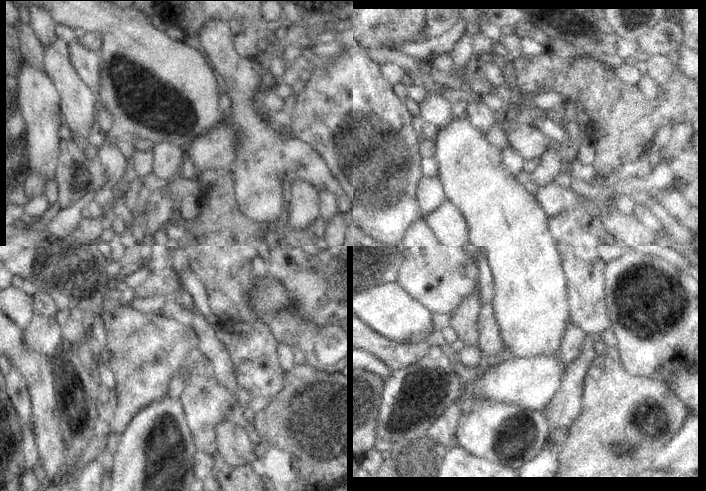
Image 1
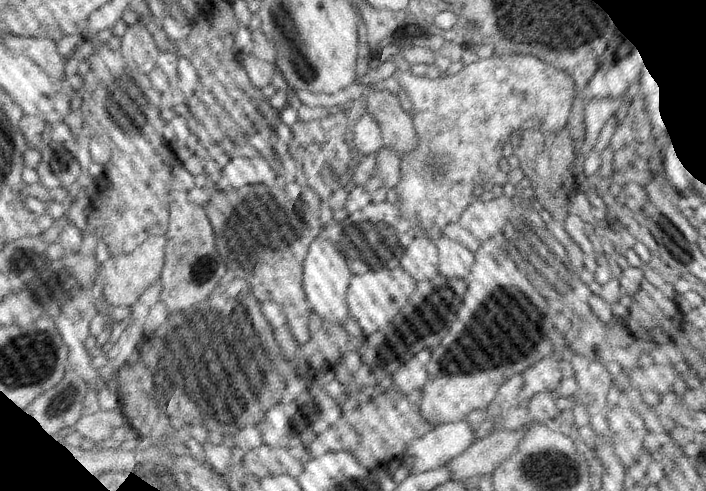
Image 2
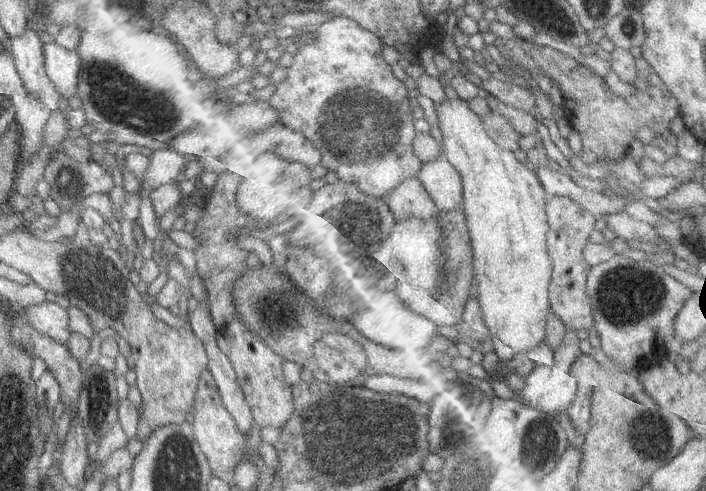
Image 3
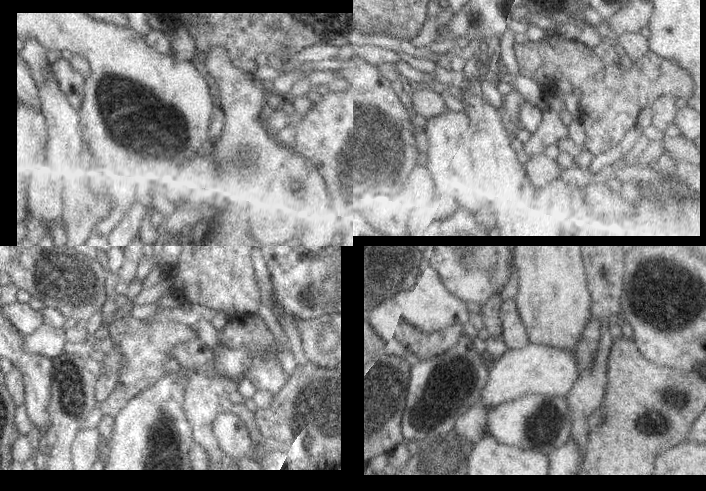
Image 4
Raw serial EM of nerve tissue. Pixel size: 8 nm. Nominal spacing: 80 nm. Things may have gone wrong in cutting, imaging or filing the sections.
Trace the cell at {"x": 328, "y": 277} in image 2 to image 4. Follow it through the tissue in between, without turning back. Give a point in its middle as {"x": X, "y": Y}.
{"x": 419, "y": 298}

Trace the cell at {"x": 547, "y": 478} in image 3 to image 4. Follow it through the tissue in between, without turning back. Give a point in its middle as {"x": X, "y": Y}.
{"x": 563, "y": 463}

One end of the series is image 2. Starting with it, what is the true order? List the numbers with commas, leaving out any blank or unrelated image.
2, 3, 1, 4

